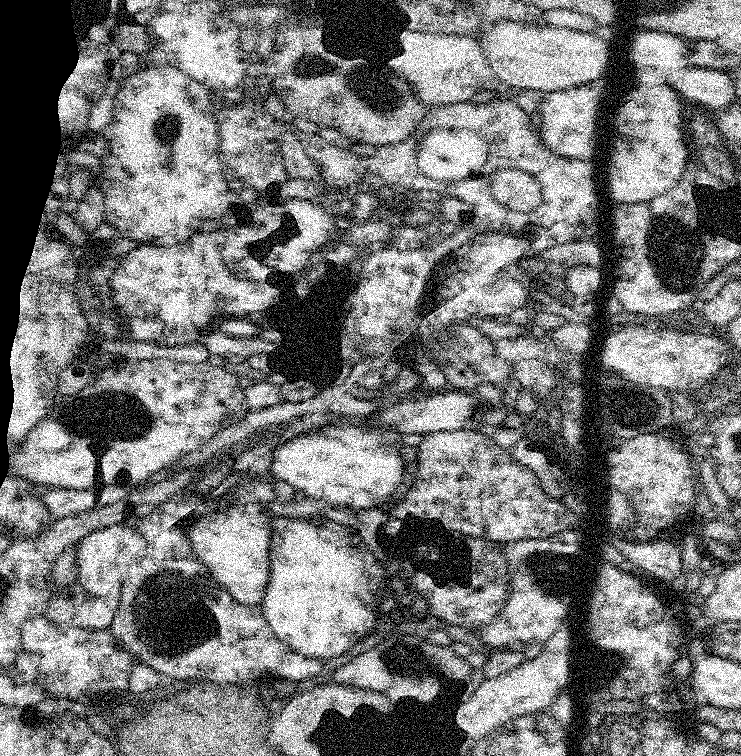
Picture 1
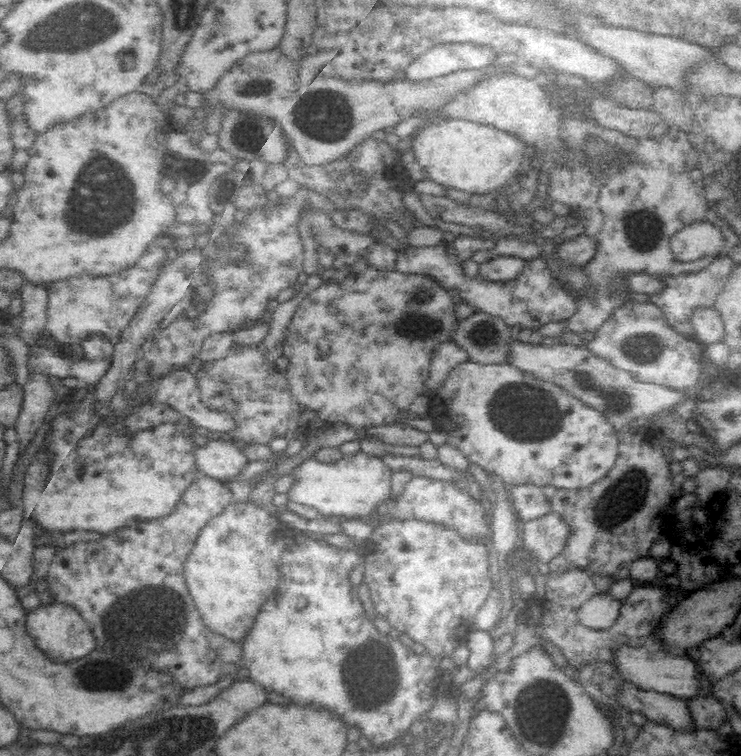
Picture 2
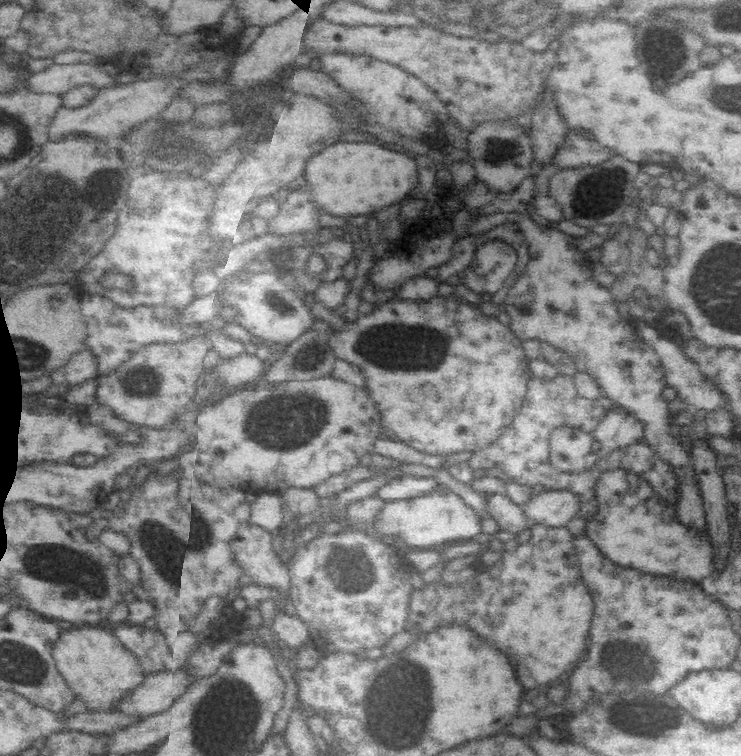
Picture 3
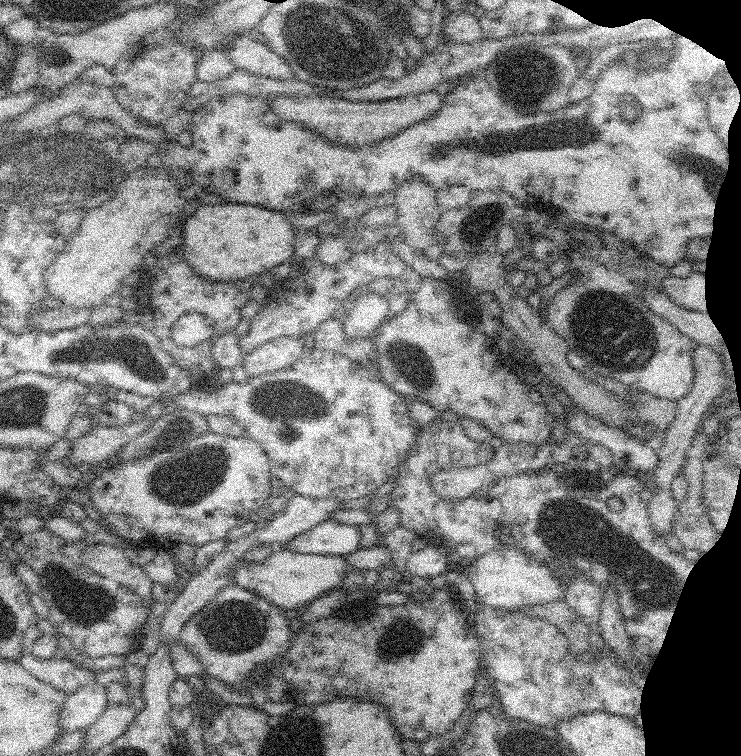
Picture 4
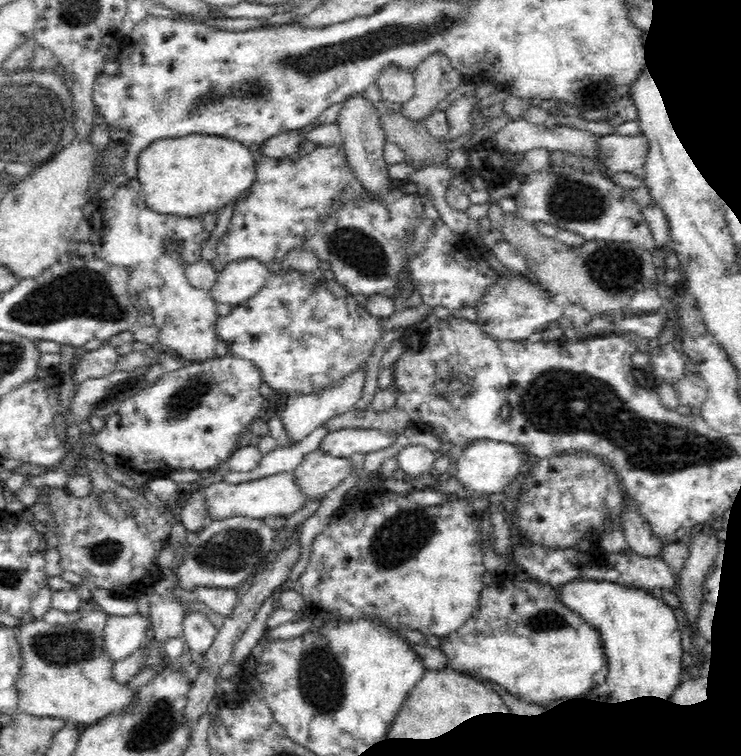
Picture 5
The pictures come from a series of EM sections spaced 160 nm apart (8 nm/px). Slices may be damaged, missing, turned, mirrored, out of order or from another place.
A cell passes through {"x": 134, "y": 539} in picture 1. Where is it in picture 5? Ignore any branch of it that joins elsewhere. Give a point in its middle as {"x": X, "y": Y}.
{"x": 641, "y": 637}

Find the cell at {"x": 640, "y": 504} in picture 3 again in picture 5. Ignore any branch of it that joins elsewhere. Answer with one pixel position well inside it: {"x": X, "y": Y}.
{"x": 487, "y": 467}

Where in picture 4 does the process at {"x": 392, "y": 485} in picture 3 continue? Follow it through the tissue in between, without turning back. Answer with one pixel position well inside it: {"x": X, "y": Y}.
{"x": 330, "y": 538}

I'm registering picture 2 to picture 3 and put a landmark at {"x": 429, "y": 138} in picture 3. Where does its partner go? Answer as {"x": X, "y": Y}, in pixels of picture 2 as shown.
{"x": 398, "y": 113}

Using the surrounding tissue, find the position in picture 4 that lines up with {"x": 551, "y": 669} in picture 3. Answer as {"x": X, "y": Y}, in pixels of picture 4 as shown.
{"x": 450, "y": 715}

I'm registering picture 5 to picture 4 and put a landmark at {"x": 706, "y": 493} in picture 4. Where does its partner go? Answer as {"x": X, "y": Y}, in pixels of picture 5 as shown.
{"x": 690, "y": 342}

